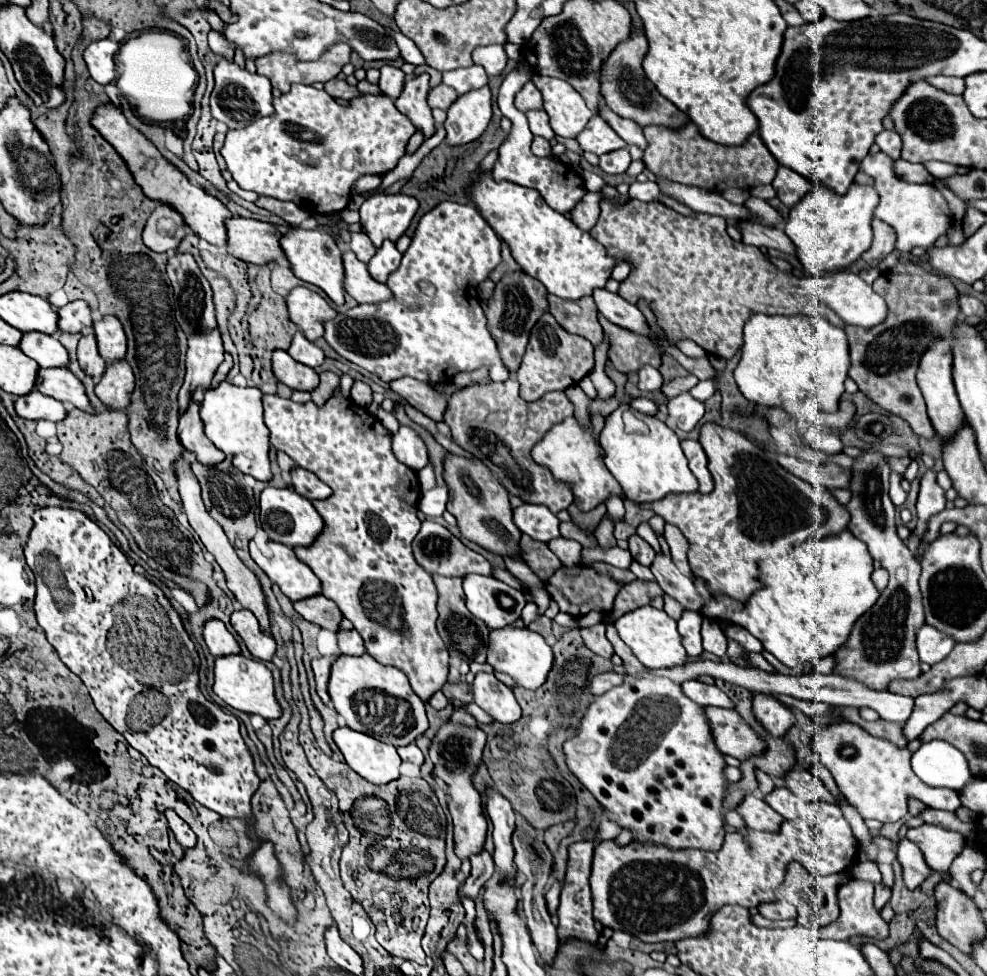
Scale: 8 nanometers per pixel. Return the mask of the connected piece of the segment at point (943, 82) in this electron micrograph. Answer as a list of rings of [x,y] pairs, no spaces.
[[[943,75],[931,77],[929,83],[931,83],[933,87],[937,87],[937,89],[941,89],[941,91],[955,93],[955,95],[961,95],[961,93],[963,93],[963,87],[965,87],[963,79],[959,79],[959,77],[943,77]]]

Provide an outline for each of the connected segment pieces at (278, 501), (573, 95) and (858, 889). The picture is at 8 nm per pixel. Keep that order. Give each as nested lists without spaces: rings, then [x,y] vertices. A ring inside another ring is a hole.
[[[265,487],[263,489],[261,501],[259,501],[259,519],[261,519],[261,527],[265,529],[269,539],[285,543],[289,547],[311,545],[315,541],[315,535],[319,535],[319,531],[323,529],[323,519],[315,511],[311,501],[305,497],[299,497],[293,489],[287,489],[287,487],[283,487],[283,489]]]
[[[533,75],[531,81],[543,95],[543,105],[555,135],[577,137],[593,117],[579,91],[575,91],[563,79]]]
[[[851,879],[849,883],[841,885],[837,891],[839,897],[839,917],[831,924],[822,927],[824,939],[848,940],[851,935],[867,935],[883,939],[887,937],[887,923],[879,915],[879,911],[873,907],[873,883],[863,879]]]

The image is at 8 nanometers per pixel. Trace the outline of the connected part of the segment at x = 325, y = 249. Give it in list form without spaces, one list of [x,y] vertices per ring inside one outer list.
[[[295,227],[293,231],[289,231],[289,233],[285,233],[281,237],[281,247],[283,247],[287,259],[291,261],[293,273],[301,281],[323,289],[335,305],[343,305],[345,303],[345,289],[343,289],[345,267],[343,267],[343,257],[341,257],[341,249],[339,249],[337,241],[327,231],[323,231],[323,229],[305,231],[301,227]]]

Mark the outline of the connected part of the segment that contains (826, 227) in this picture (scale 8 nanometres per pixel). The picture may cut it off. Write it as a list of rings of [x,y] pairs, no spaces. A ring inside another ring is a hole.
[[[851,183],[845,195],[835,193],[823,185],[815,185],[797,205],[791,207],[785,223],[785,233],[797,247],[797,257],[811,275],[823,275],[825,271],[845,269],[863,251],[871,247],[871,219],[879,203],[879,195],[873,185]]]

